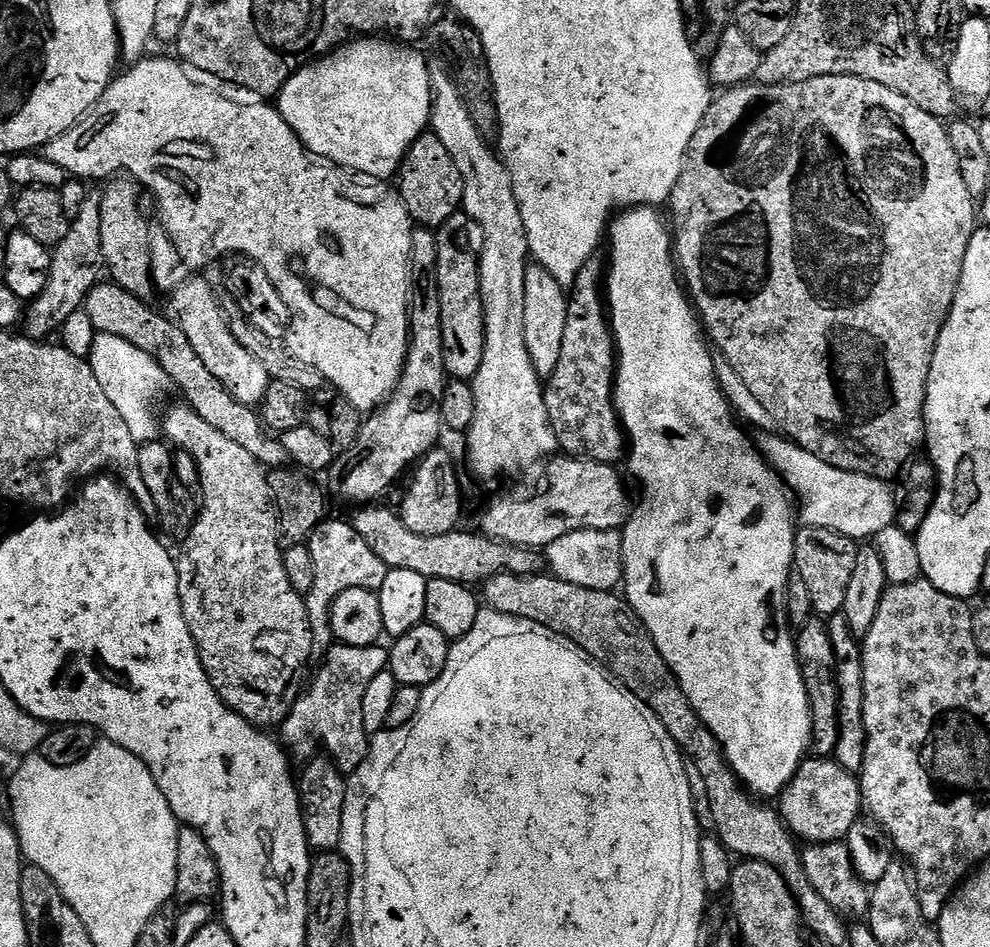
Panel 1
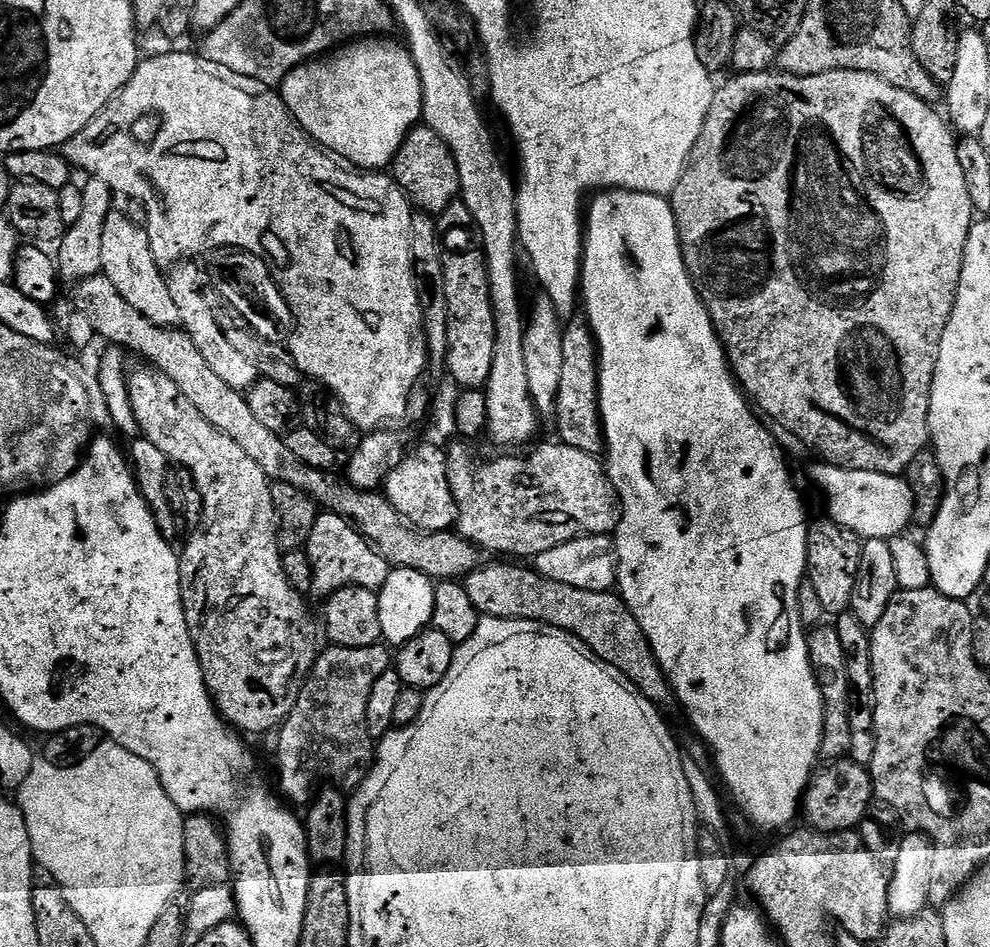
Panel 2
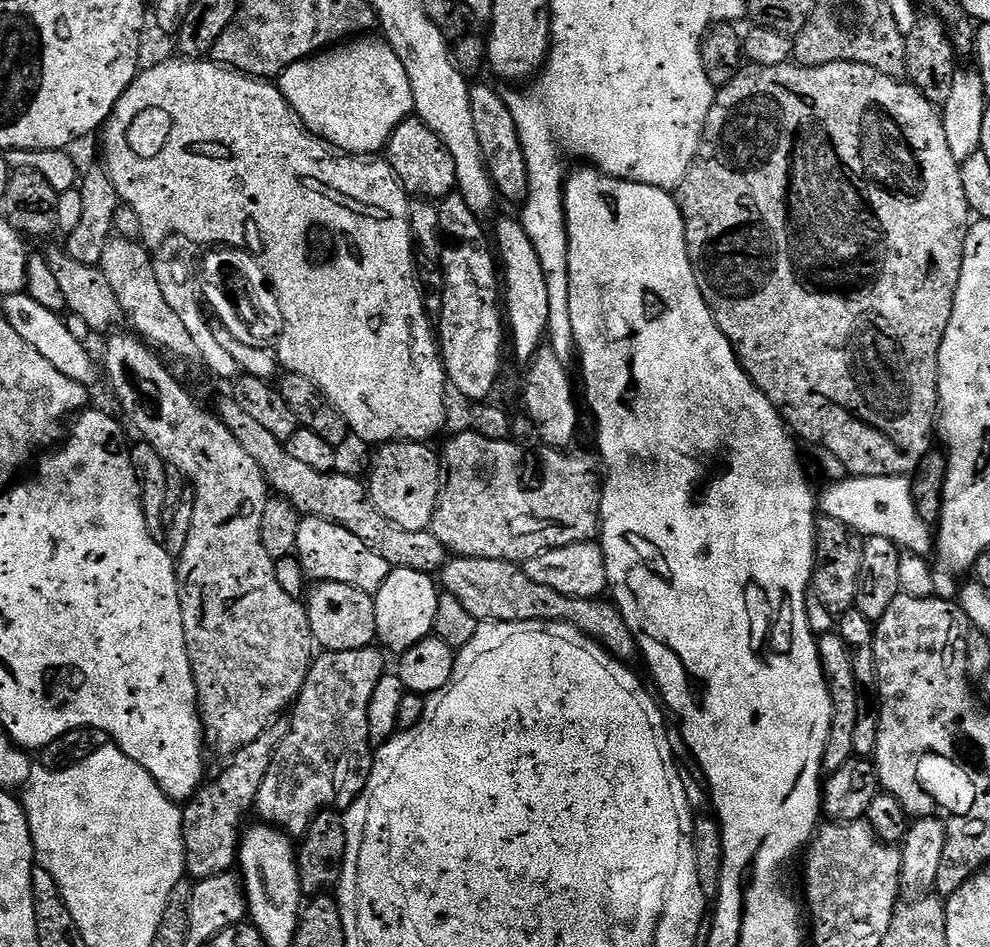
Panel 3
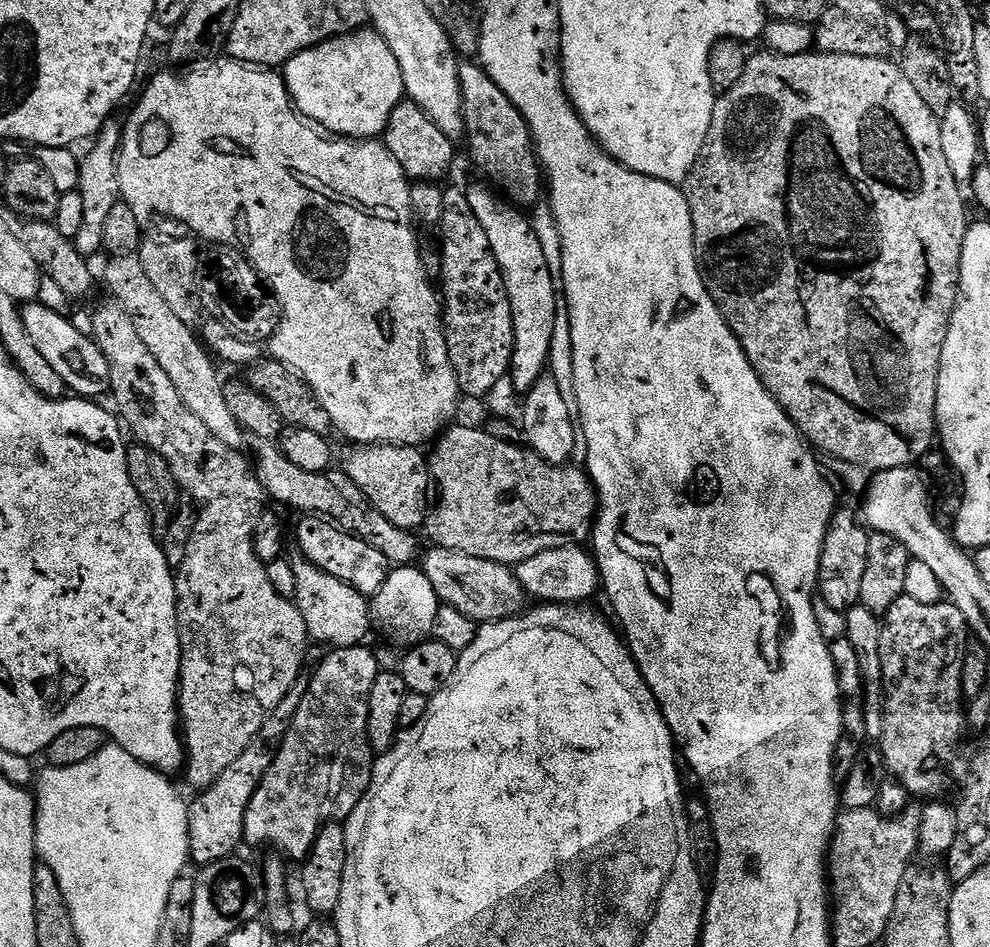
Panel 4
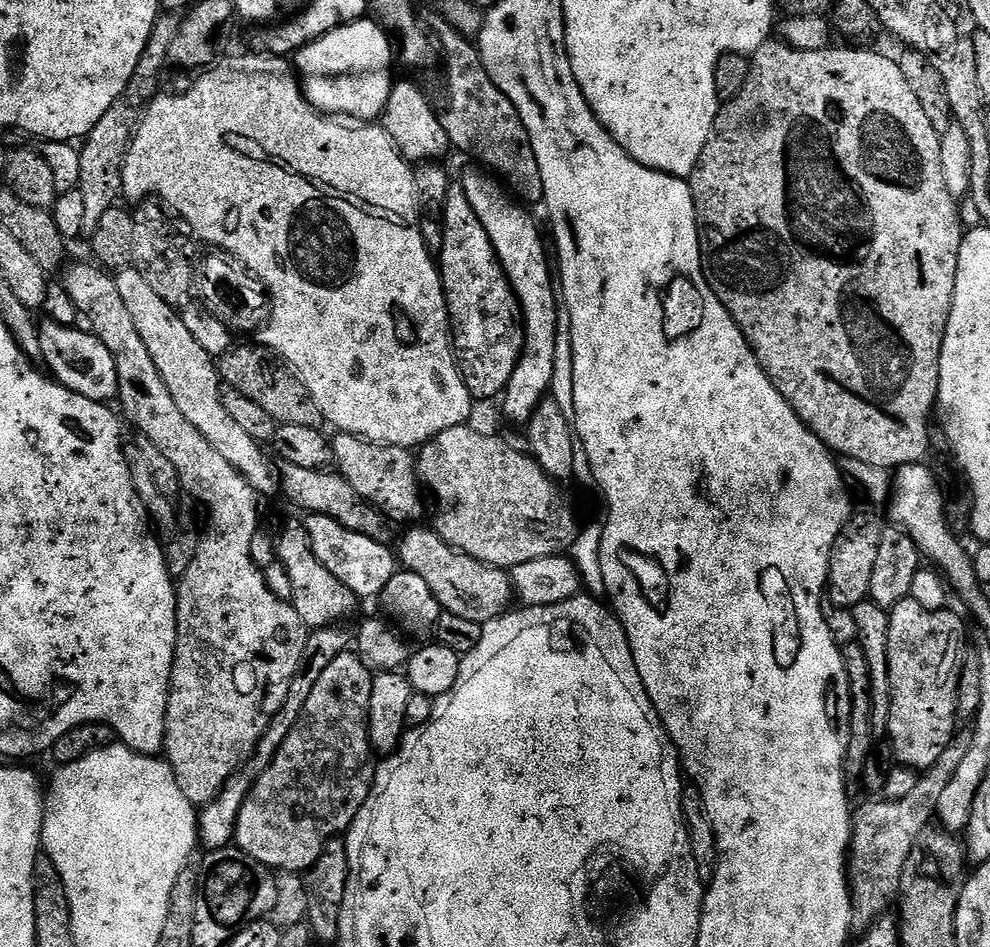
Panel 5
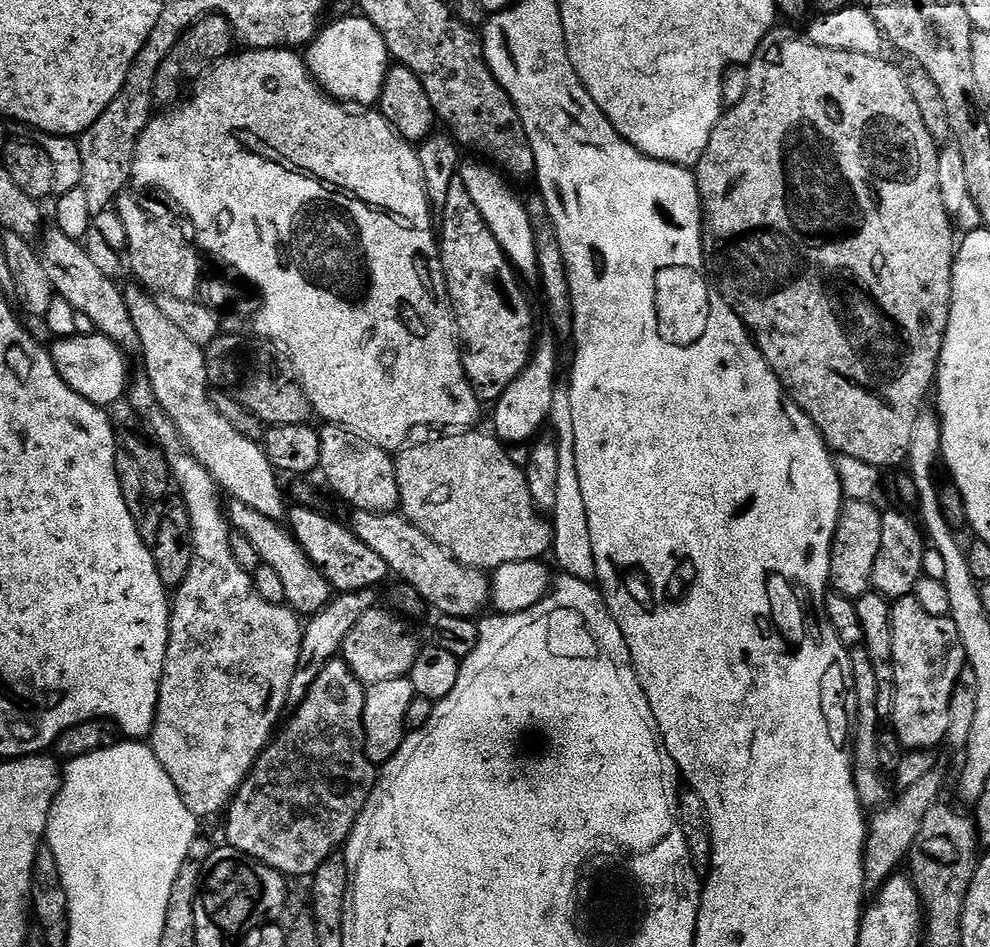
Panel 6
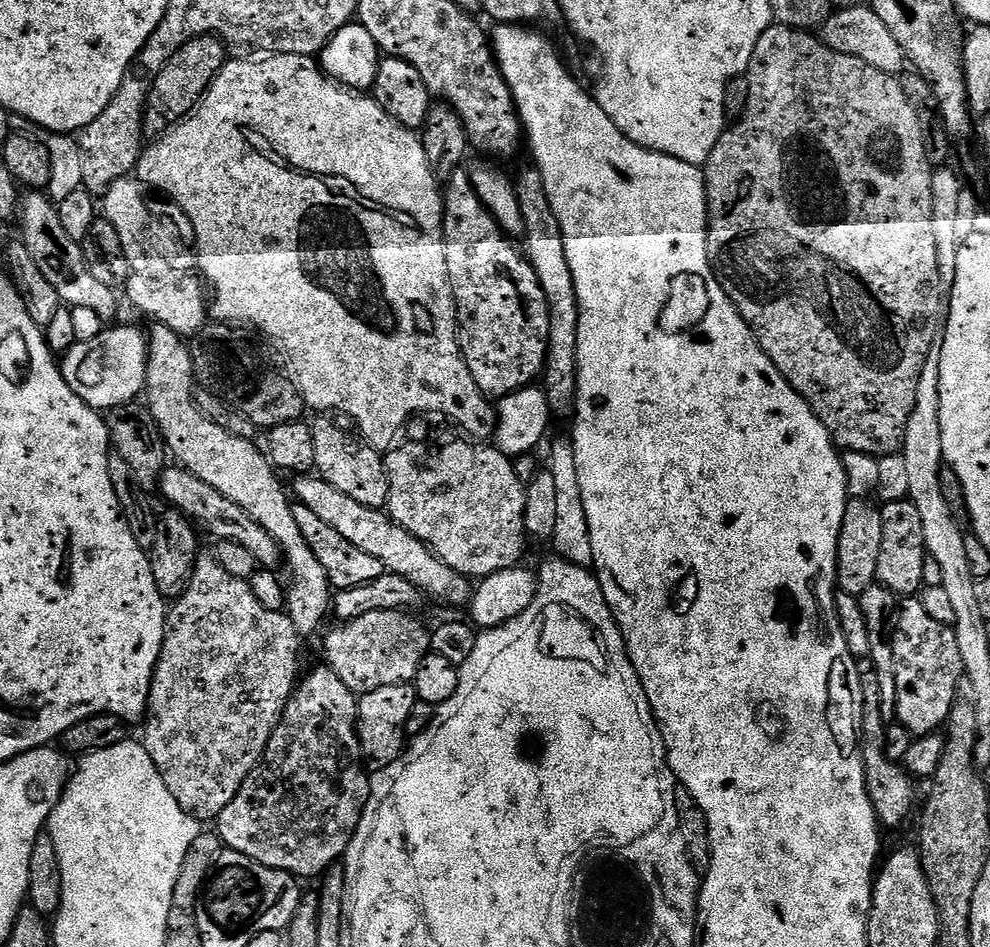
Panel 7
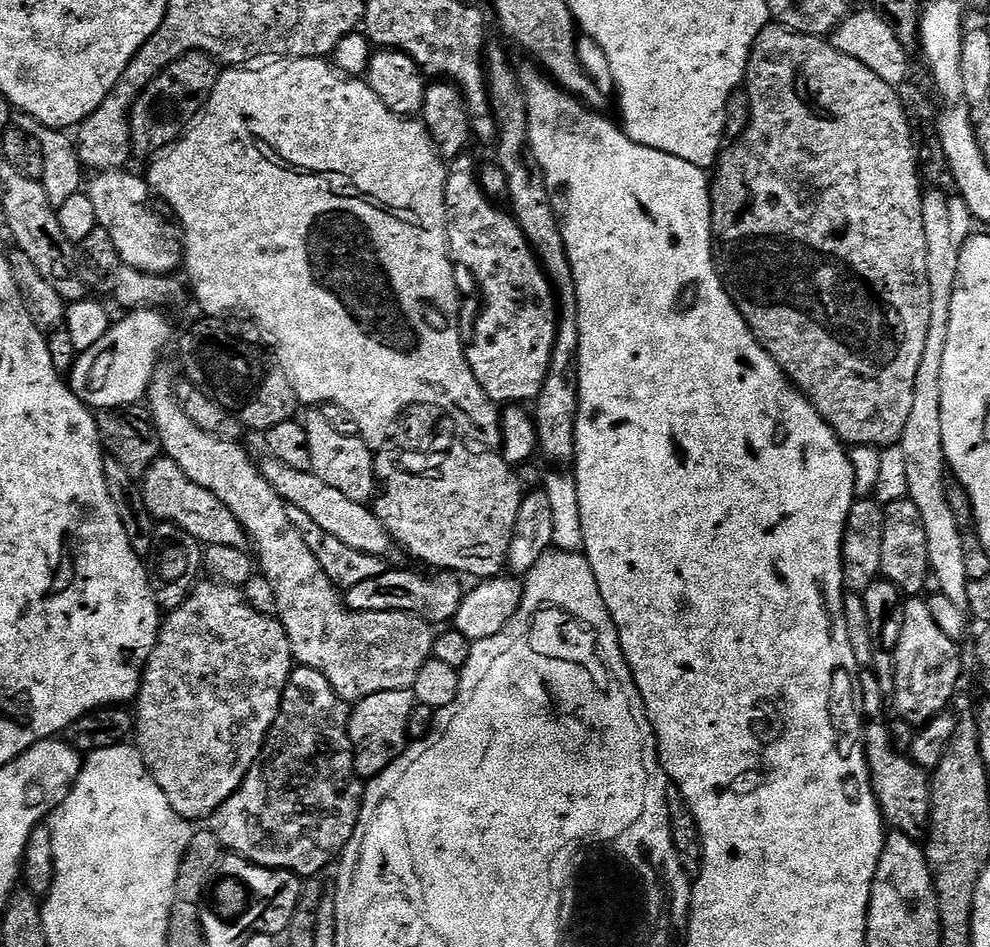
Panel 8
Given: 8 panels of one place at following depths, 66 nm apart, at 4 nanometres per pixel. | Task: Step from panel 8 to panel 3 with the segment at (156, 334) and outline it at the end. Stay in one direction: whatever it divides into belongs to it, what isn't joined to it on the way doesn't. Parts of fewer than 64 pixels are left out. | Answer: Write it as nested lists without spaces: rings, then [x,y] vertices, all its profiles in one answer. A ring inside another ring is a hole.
[[[27,291],[3,297],[2,303],[4,303],[2,314],[7,317],[10,326],[14,326],[14,330],[18,330],[18,334],[22,334],[22,338],[26,338],[26,342],[30,342],[30,346],[34,346],[34,350],[42,354],[42,358],[50,358],[52,366],[58,366],[58,370],[62,370],[68,378],[74,378],[76,382],[85,386],[92,386],[99,376],[101,379],[102,368],[97,357],[95,360],[88,353],[87,343],[70,334],[65,317],[61,313],[46,310],[46,306],[34,302],[34,298],[30,298]]]

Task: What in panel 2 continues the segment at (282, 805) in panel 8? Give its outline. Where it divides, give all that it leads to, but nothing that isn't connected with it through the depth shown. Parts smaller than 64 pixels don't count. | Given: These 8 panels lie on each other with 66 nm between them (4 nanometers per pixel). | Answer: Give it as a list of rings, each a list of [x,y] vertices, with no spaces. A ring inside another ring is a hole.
[[[383,643],[365,648],[328,646],[317,655],[290,714],[278,729],[278,792],[289,805],[307,805],[325,782],[344,790],[355,790],[370,771],[374,763],[374,741],[366,730],[366,705],[374,682],[378,682],[393,663],[393,653],[387,650]]]

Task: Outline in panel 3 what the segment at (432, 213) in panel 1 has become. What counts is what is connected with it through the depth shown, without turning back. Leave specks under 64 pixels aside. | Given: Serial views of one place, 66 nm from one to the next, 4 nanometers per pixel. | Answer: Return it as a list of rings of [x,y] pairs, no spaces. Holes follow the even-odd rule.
[[[419,118],[403,120],[388,140],[386,159],[409,197],[439,202],[457,191],[454,157],[446,142]]]

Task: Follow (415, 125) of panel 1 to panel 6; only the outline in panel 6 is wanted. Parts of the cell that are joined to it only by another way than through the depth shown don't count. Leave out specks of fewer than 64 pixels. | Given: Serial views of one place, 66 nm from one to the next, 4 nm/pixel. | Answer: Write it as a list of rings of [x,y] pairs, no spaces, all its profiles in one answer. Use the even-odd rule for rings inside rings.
[[[362,14],[356,16],[344,16],[336,20],[332,25],[321,27],[316,33],[316,39],[306,48],[306,63],[308,72],[313,80],[337,102],[343,102],[348,106],[372,106],[379,101],[382,94],[382,86],[386,82],[386,74],[390,67],[388,47],[382,38],[380,31],[370,23]]]

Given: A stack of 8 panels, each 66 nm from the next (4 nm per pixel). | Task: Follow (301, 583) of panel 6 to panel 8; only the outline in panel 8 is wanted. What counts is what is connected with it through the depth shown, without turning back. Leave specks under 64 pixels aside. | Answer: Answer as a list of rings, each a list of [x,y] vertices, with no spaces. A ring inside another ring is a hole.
[[[161,458],[152,463],[142,477],[142,491],[153,521],[178,526],[205,546],[234,546],[243,552],[249,551],[248,535],[244,533],[242,522],[230,514],[230,506],[210,494],[210,490],[198,486],[198,482],[190,482],[190,478],[182,474],[182,466],[174,461]]]

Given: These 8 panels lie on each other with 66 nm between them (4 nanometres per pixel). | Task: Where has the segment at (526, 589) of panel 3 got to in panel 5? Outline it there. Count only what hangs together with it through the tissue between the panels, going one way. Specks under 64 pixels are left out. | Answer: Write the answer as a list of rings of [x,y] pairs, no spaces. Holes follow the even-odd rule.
[[[431,527],[410,529],[400,540],[398,560],[403,571],[413,572],[430,586],[430,594],[434,594],[443,611],[458,614],[458,618],[483,626],[513,607],[512,579],[505,569],[483,564],[456,551]]]

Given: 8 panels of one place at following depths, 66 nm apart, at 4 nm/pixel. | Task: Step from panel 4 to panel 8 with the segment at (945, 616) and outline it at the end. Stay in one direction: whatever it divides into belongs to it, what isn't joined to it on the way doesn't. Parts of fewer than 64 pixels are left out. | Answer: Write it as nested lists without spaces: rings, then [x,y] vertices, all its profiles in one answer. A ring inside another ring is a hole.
[[[908,598],[902,604],[900,637],[894,647],[894,667],[896,670],[896,695],[894,703],[899,719],[919,726],[939,716],[953,703],[957,695],[962,673],[961,645],[946,638],[946,633],[934,622],[930,615],[927,599]]]

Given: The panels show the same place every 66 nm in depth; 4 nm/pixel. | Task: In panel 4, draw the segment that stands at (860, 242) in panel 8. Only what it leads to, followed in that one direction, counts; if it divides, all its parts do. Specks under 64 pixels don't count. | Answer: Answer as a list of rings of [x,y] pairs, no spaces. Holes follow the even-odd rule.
[[[760,50],[757,56],[756,53],[749,55],[742,78],[730,90],[717,95],[706,142],[692,173],[682,185],[692,211],[700,277],[710,298],[720,307],[722,318],[726,318],[730,330],[740,339],[742,350],[762,386],[780,403],[813,449],[828,452],[834,459],[856,463],[872,474],[919,465],[924,455],[933,451],[938,436],[936,399],[942,346],[946,346],[946,334],[960,295],[962,242],[970,223],[960,193],[962,185],[950,174],[942,150],[941,117],[922,102],[899,63],[890,61],[883,56],[851,56],[819,50],[797,56],[782,56],[767,50]]]

